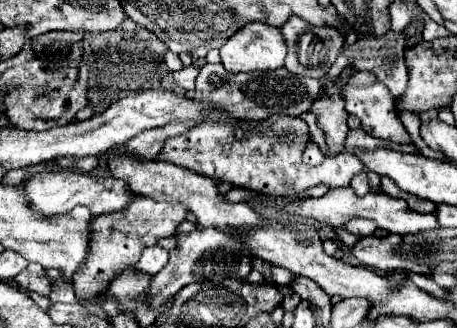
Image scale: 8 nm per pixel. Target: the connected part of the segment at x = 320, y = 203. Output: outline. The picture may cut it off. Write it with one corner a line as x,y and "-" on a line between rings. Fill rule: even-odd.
336,188
336,190
328,192
322,198
308,198
308,200
302,200
302,202
294,202
294,204
288,206
288,210
294,212
294,214
302,214
302,216
314,218
322,226
344,226
352,218
368,218
368,220
376,222
378,228
388,230
388,232
394,232
394,234
416,234
420,230
440,228
440,222
438,222
436,214
420,214
420,212
414,212
414,210
410,210
410,206
404,200
390,198
384,192
380,192
380,194
368,192
366,196
358,198
352,192
352,188

